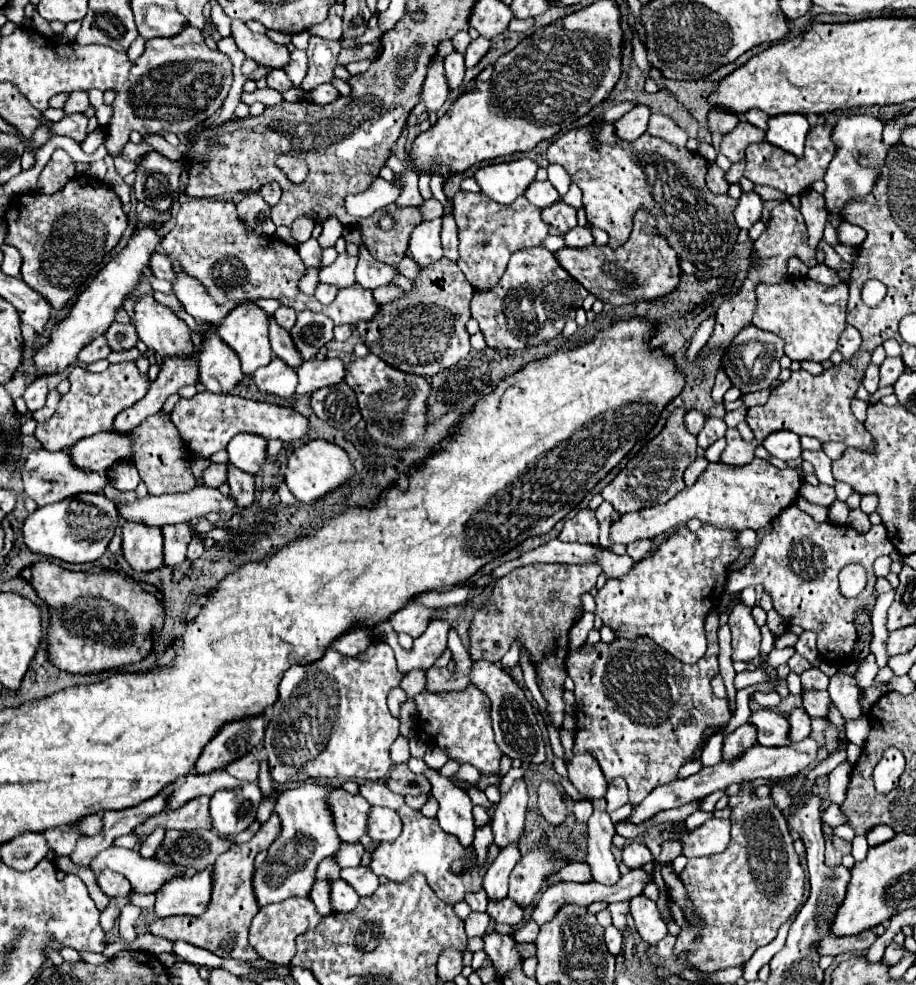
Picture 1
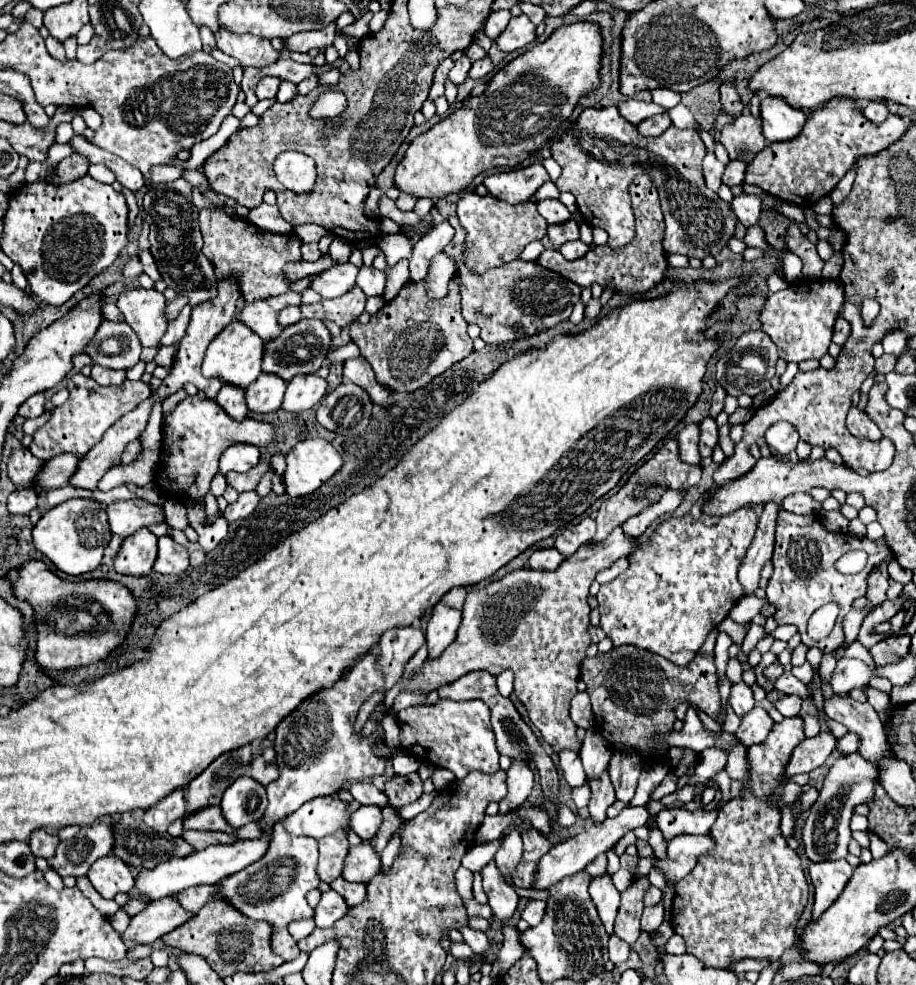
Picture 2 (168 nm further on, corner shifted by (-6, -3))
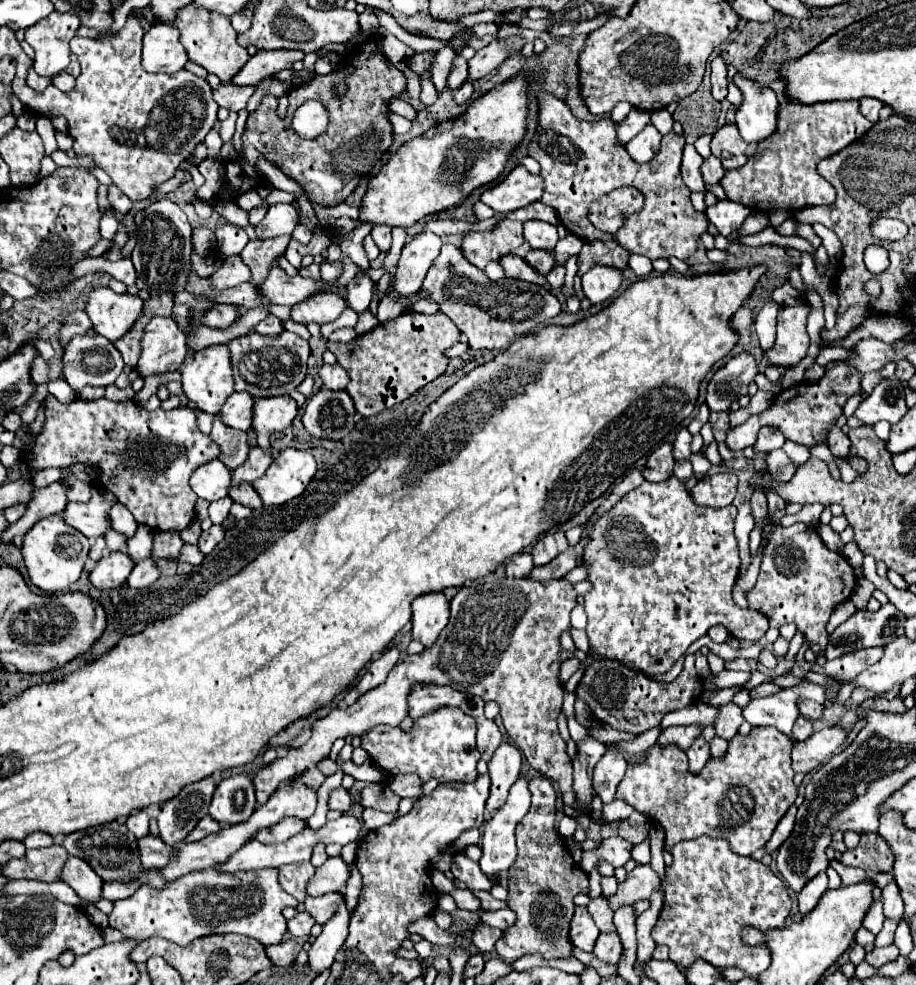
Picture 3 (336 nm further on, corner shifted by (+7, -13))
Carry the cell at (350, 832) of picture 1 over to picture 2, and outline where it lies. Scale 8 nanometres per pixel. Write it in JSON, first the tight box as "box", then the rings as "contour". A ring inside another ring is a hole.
{"box":[284,796,360,840],"contour":[[[320,796],[306,802],[298,812],[286,816],[284,826],[292,836],[312,836],[316,840],[332,832],[350,830],[350,816],[360,808],[356,800],[342,802],[334,796]]]}

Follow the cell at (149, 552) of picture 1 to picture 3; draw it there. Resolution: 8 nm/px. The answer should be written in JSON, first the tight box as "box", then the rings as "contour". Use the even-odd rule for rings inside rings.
{"box":[89,552,133,588],"contour":[[[109,552],[107,556],[103,556],[95,570],[89,574],[89,582],[95,588],[117,588],[123,586],[127,576],[133,570],[133,560],[123,554],[123,552]]]}

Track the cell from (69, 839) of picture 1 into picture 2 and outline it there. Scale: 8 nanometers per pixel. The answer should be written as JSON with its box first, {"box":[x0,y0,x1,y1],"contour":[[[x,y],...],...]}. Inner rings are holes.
{"box":[30,830,60,858],"contour":[[[36,830],[30,838],[30,846],[32,846],[32,852],[36,856],[42,856],[42,858],[50,858],[54,856],[54,848],[58,848],[60,844],[60,838],[54,836],[54,834],[48,834],[44,830]]]}

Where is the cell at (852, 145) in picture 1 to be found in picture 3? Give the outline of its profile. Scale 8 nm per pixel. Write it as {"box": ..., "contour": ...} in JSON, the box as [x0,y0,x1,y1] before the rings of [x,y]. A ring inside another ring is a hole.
{"box":[861,98,883,122],"contour":[[[863,98],[863,100],[861,100],[861,114],[863,114],[867,120],[877,122],[881,106],[883,106],[883,102],[877,102],[877,100],[873,100],[873,98]]]}

